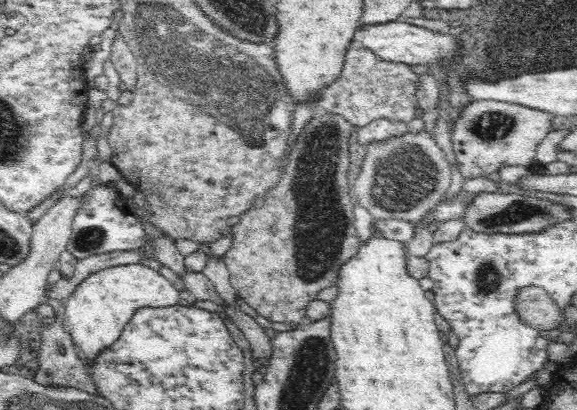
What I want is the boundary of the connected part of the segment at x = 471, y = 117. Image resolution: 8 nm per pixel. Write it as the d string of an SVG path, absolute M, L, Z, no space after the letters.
M484 98L472 100L461 108L451 130L452 150L458 170L463 176L498 171L503 166L525 165L535 160L537 144L551 130L552 114L541 108L532 108L517 102Z

